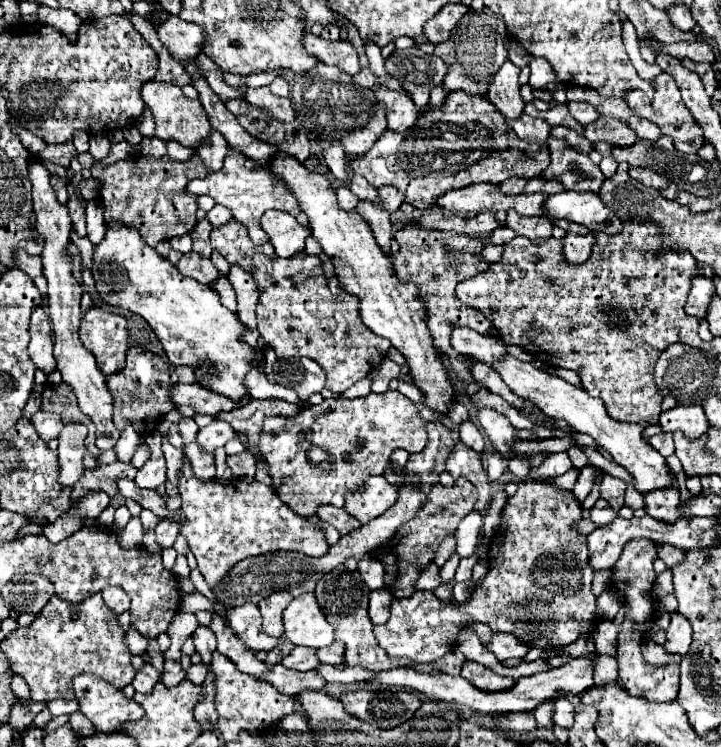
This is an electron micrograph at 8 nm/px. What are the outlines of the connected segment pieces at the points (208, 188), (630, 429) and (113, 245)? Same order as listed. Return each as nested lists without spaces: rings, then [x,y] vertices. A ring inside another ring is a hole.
[[[232,149],[226,155],[222,171],[210,173],[204,179],[190,181],[188,191],[194,195],[210,195],[212,199],[216,199],[218,205],[232,209],[234,219],[240,221],[242,225],[258,223],[262,213],[266,213],[270,209],[280,209],[290,215],[300,213],[300,207],[298,207],[294,195],[286,189],[286,185],[282,181],[278,181],[266,167],[258,165],[256,161],[250,161],[248,157],[242,157],[242,153],[234,153]]]
[[[506,355],[502,361],[498,361],[498,365],[492,365],[492,369],[496,373],[500,373],[502,381],[518,395],[524,397],[528,401],[532,401],[546,417],[552,419],[564,419],[568,421],[578,433],[586,433],[590,435],[598,445],[602,445],[616,463],[620,463],[634,479],[634,487],[638,493],[646,495],[654,489],[666,489],[672,485],[672,475],[670,469],[666,465],[666,459],[652,449],[648,443],[644,443],[642,439],[642,431],[646,429],[646,425],[630,425],[630,423],[620,423],[614,421],[608,413],[606,407],[602,405],[600,399],[590,397],[582,387],[570,385],[568,381],[550,375],[542,369],[536,369],[532,363],[524,363],[516,357]]]
[[[128,225],[106,227],[104,241],[94,247],[90,271],[96,281],[96,293],[108,305],[130,309],[146,319],[172,365],[194,367],[202,387],[226,395],[232,401],[240,401],[248,395],[244,377],[252,369],[256,351],[238,341],[244,333],[244,325],[220,303],[218,293],[210,285],[182,277],[168,259],[160,257],[142,241],[140,233]]]

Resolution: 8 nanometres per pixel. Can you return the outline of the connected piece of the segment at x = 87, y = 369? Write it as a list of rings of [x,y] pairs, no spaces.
[[[30,159],[30,181],[32,181],[32,197],[34,197],[34,215],[36,215],[36,231],[46,239],[44,251],[42,251],[42,265],[44,265],[44,277],[48,279],[48,309],[50,319],[54,327],[54,359],[58,363],[58,371],[62,373],[62,381],[72,387],[78,407],[84,415],[90,417],[90,421],[96,425],[96,447],[98,449],[112,449],[120,437],[118,429],[112,423],[112,409],[114,401],[110,397],[110,391],[106,387],[106,377],[100,373],[94,355],[82,347],[78,339],[78,327],[82,319],[80,311],[80,297],[84,293],[82,283],[78,283],[72,277],[72,261],[66,255],[66,245],[70,243],[70,215],[66,205],[58,205],[58,199],[54,197],[54,189],[50,185],[50,173],[48,169],[38,163],[36,159]]]

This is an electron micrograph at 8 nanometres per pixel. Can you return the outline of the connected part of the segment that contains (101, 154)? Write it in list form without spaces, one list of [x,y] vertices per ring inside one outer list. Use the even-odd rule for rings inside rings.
[[[94,133],[90,139],[90,153],[94,159],[102,161],[110,151],[110,139],[106,133]]]

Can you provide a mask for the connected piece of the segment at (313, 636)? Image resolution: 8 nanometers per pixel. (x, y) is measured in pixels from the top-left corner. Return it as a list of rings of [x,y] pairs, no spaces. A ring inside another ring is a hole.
[[[314,593],[300,595],[284,611],[284,637],[294,645],[328,647],[334,643],[334,627],[322,615]]]

